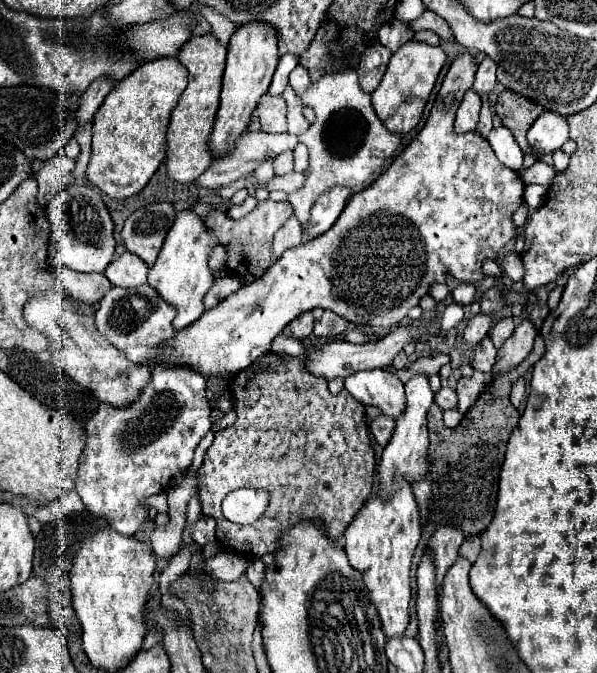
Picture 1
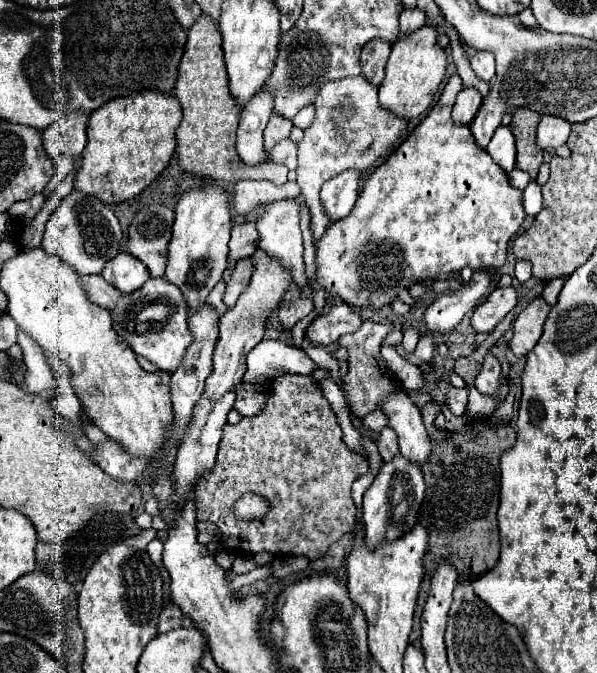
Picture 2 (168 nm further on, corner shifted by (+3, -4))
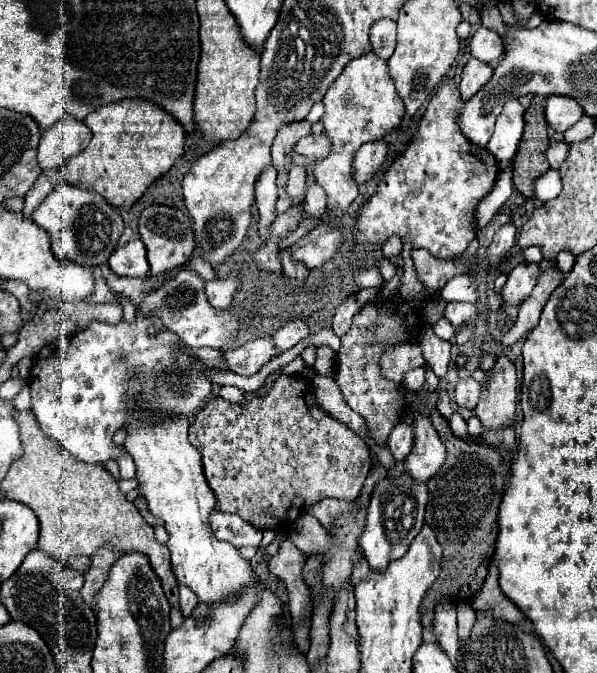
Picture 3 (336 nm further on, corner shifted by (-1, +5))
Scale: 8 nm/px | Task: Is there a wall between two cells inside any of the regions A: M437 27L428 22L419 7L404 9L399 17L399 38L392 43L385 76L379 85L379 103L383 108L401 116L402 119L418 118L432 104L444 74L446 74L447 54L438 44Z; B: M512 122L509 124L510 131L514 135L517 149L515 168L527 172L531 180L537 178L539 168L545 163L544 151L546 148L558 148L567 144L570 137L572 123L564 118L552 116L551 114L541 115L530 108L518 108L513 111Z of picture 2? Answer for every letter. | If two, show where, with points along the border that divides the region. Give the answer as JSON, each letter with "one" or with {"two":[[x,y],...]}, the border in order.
{"A":{"two":[[427,22],[410,33],[401,33],[399,35]]},"B":{"two":[[541,115],[536,126],[535,139],[542,151]]}}

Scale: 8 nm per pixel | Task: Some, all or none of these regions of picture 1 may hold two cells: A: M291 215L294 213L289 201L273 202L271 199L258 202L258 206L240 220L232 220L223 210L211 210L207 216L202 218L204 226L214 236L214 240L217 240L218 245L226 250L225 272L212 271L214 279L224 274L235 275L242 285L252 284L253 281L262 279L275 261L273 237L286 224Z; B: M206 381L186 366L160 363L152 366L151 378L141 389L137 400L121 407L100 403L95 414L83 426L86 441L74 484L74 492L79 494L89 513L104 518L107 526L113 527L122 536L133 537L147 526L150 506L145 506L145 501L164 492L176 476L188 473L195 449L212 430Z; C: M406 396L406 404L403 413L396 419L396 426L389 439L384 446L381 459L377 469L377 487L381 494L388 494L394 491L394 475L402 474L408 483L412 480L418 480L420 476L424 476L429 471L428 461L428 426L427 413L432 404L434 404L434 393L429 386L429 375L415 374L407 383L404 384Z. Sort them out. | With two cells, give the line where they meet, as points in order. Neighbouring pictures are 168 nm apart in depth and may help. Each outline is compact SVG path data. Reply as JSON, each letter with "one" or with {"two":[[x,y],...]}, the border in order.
{"A":"one","B":"one","C":"one"}

